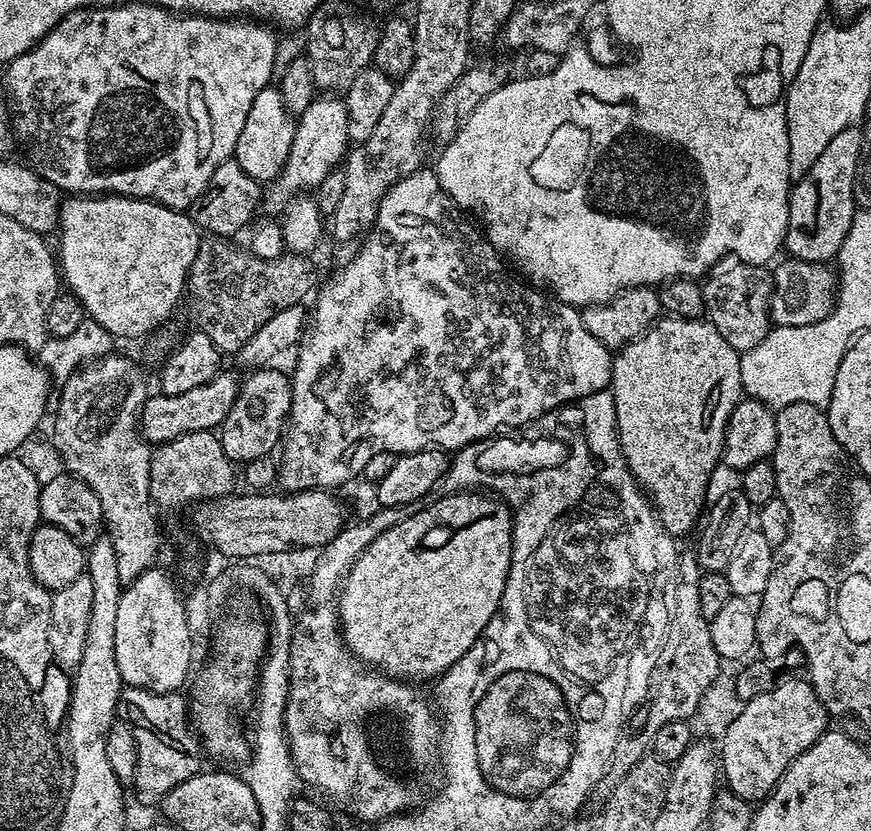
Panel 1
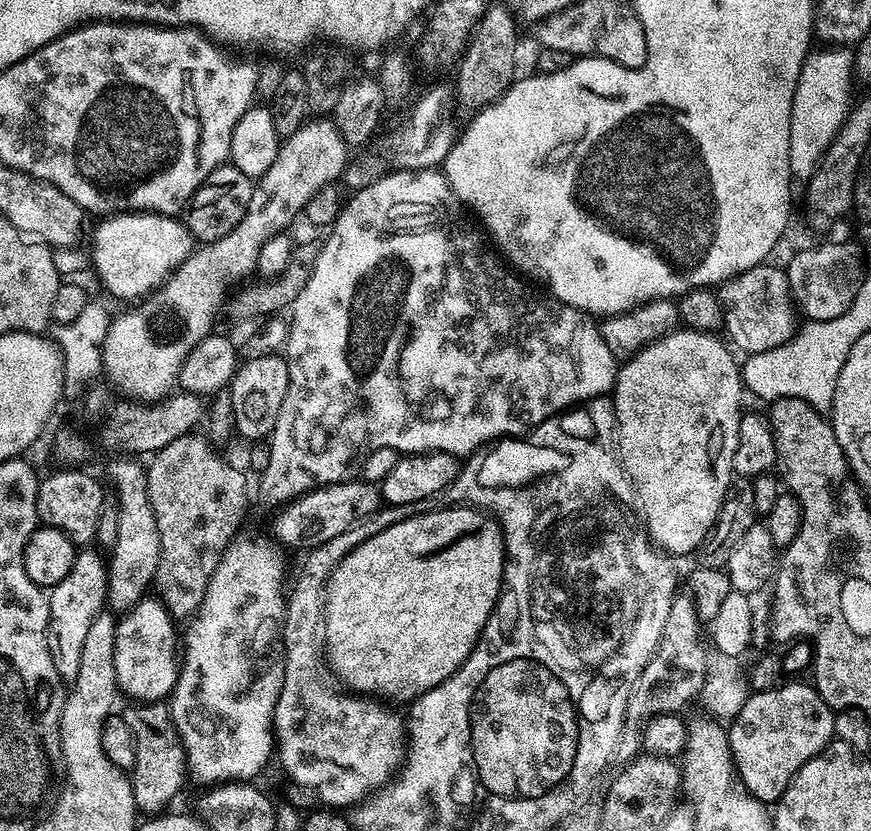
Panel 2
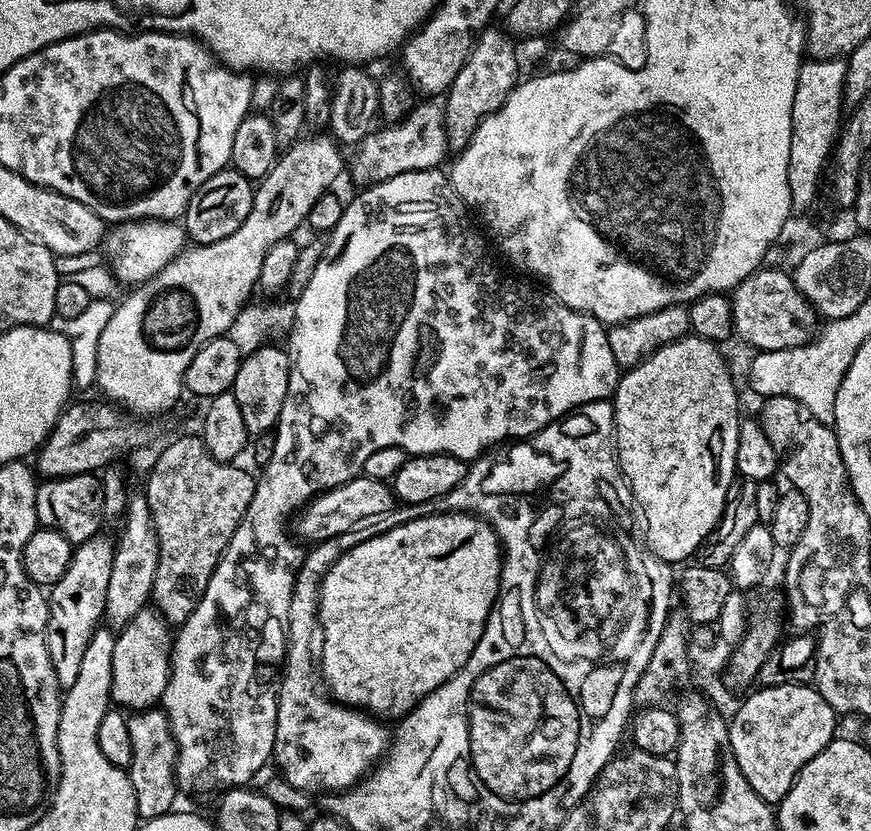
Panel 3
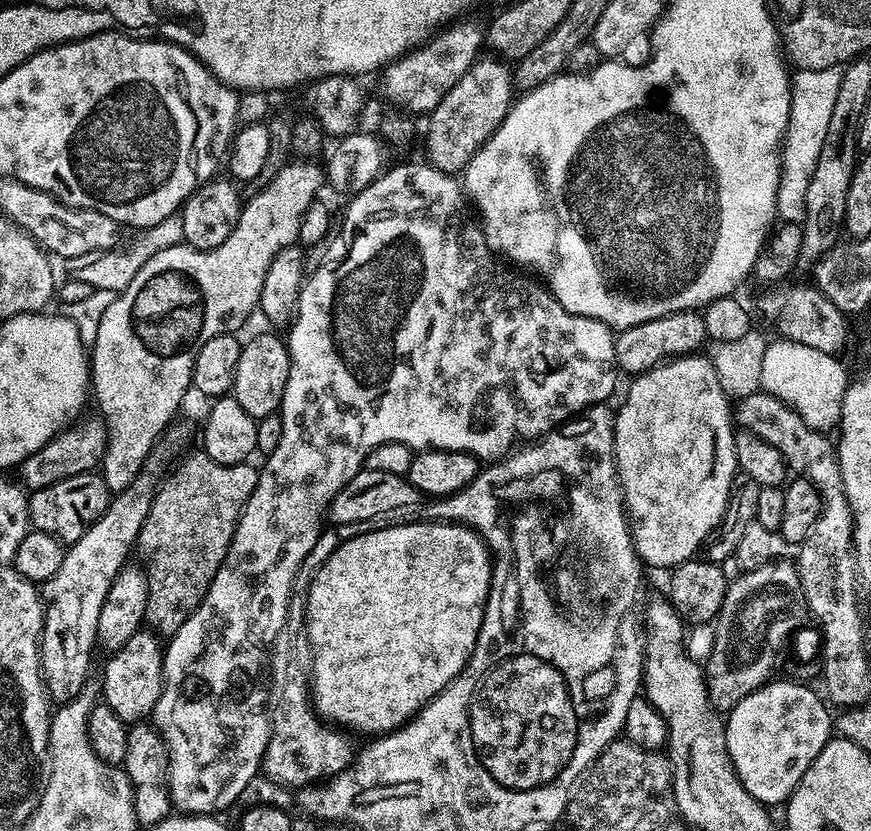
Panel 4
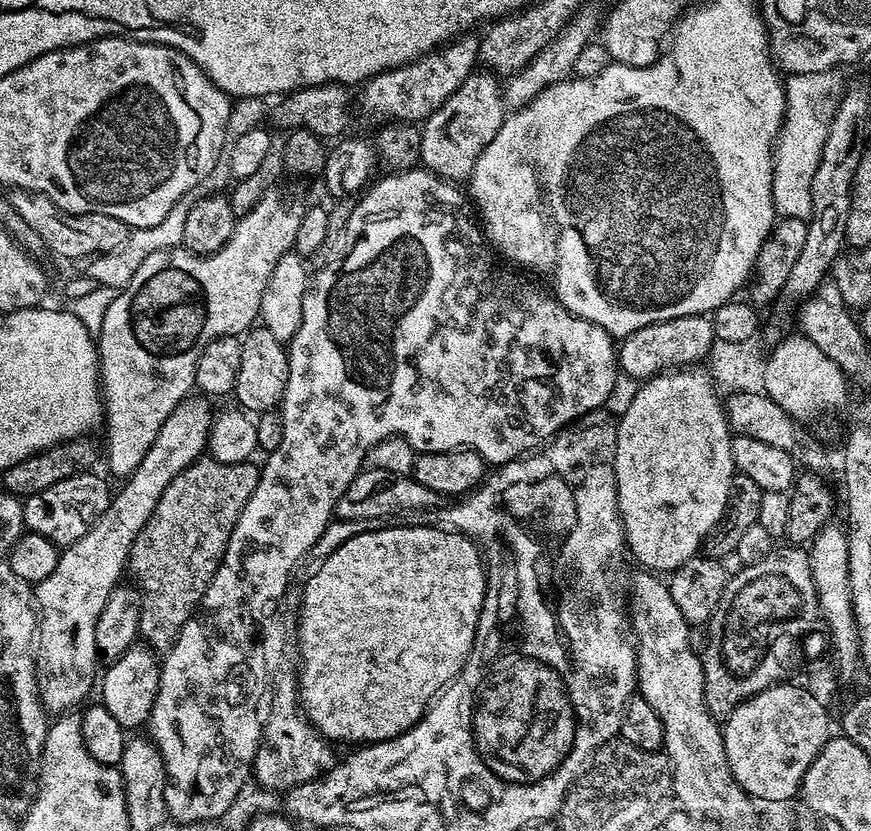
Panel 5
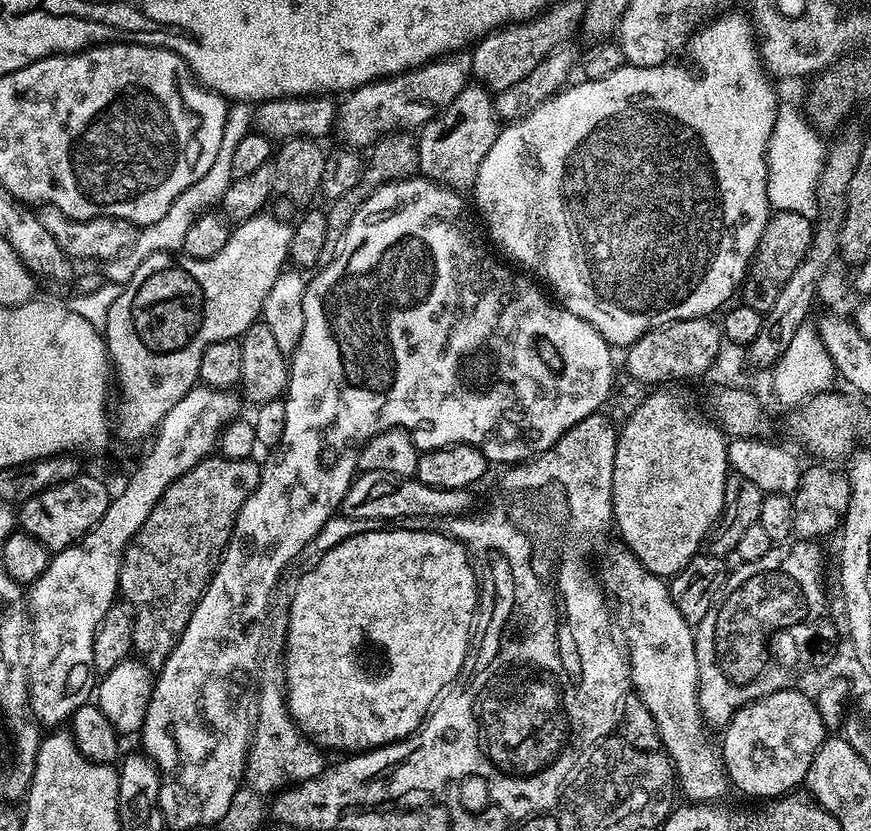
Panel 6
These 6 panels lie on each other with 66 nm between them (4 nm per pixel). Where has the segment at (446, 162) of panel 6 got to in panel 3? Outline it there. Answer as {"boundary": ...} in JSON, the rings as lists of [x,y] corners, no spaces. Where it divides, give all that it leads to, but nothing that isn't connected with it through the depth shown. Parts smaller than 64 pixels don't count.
{"boundary":[[[485,27],[477,36],[471,54],[466,58],[462,70],[458,70],[458,78],[454,78],[454,82],[448,87],[446,99],[443,101],[449,149],[465,148],[482,121],[502,107],[505,98],[518,83],[516,75],[520,72],[520,64],[516,61],[513,37],[503,27],[492,27]]]}

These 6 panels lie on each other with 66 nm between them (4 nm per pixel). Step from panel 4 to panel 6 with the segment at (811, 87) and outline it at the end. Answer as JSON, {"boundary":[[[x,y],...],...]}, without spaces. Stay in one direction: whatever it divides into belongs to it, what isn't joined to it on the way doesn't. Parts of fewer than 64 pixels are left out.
{"boundary":[[[781,103],[768,139],[768,203],[775,211],[802,214],[815,221],[818,214],[816,187],[826,155],[825,141],[816,137],[817,129],[792,104]]]}

